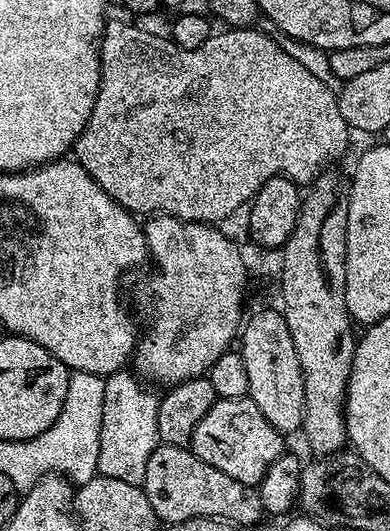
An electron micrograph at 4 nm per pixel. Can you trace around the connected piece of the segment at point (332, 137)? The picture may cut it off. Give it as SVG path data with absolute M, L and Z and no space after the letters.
M110 18L105 24L104 31L101 32L101 80L99 81L99 89L95 97L95 109L91 109L91 117L87 121L87 125L83 129L83 133L78 137L75 144L75 158L78 163L83 165L83 169L87 169L90 177L96 181L104 189L111 198L113 198L119 205L123 205L132 211L138 217L152 217L158 213L163 215L174 215L177 219L182 219L188 223L208 223L210 225L224 224L224 219L228 215L233 215L241 206L244 208L253 198L257 195L257 190L266 183L271 177L276 175L286 175L289 180L298 185L309 185L326 170L325 167L332 159L337 159L349 147L349 135L351 136L351 129L343 121L343 113L339 113L339 105L337 104L337 95L335 91L328 88L323 81L319 81L308 69L303 69L294 57L291 57L284 46L276 43L269 35L264 35L261 31L255 31L252 26L248 27L235 27L232 29L222 29L223 31L210 34L207 41L203 41L203 45L199 45L199 49L183 49L179 45L173 43L172 38L161 35L152 35L149 31L144 31L141 27L132 27L129 23L124 23L121 19Z

